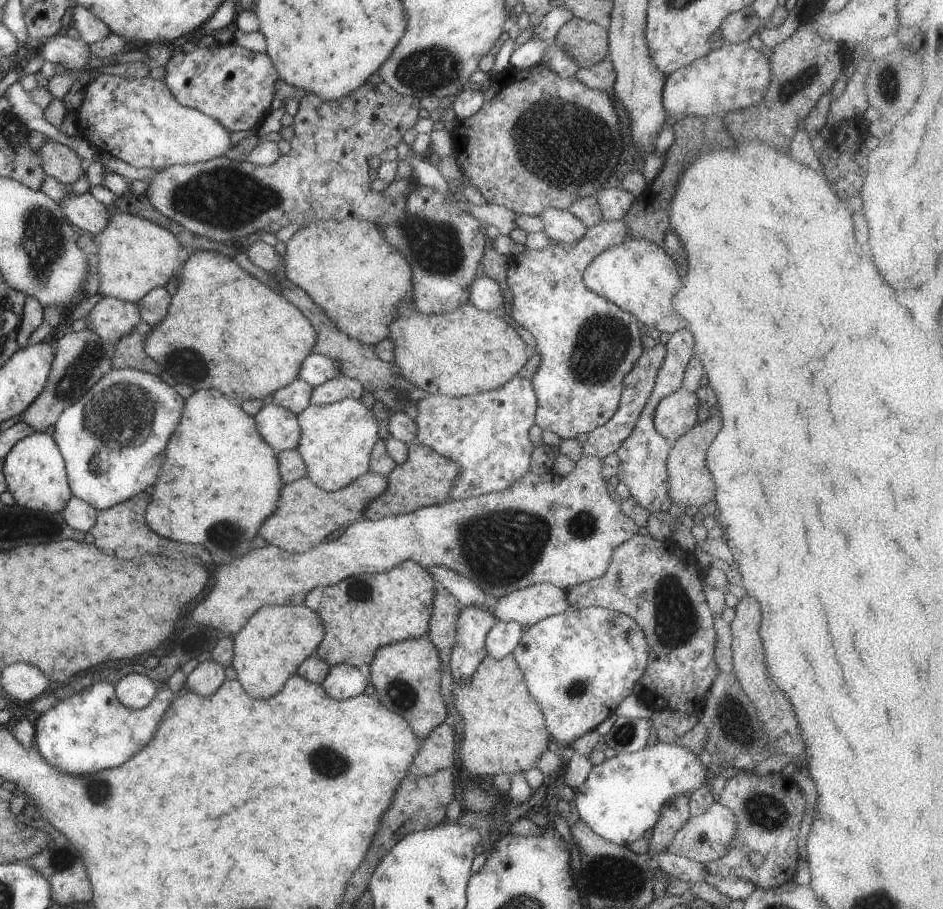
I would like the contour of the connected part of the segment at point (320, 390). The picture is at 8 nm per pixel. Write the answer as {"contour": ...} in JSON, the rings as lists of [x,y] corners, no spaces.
{"contour":[[[339,374],[323,384],[312,387],[308,405],[328,405],[345,397],[359,399],[362,394],[360,381]]]}

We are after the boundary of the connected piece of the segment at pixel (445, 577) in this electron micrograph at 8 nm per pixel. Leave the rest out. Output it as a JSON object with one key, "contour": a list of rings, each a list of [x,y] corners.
{"contour":[[[432,566],[427,570],[431,573],[432,579],[438,586],[445,588],[461,606],[483,607],[493,614],[498,603],[497,598],[487,596],[477,584],[455,571],[443,567]]]}

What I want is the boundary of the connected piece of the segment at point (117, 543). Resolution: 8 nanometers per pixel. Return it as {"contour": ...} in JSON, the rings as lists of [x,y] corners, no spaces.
{"contour":[[[145,490],[122,503],[97,511],[96,521],[88,530],[88,532],[91,532],[91,536],[95,538],[93,540],[95,546],[101,552],[105,552],[109,556],[115,556],[119,560],[131,560],[133,554],[159,554],[159,556],[165,556],[165,558],[193,558],[193,556],[199,556],[203,562],[211,562],[211,556],[203,546],[183,546],[183,544],[177,544],[177,542],[161,538],[158,534],[153,534],[144,519],[144,512],[149,501],[150,493]]]}

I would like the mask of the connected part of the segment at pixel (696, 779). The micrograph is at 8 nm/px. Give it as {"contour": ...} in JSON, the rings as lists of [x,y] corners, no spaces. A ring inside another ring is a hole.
{"contour":[[[655,742],[652,746],[645,745],[632,753],[617,753],[611,758],[602,760],[590,768],[585,780],[576,788],[572,806],[582,823],[602,839],[616,845],[628,846],[651,830],[659,820],[661,809],[665,804],[681,793],[689,795],[704,784],[705,771],[698,755],[688,751],[686,746],[674,742]]]}

